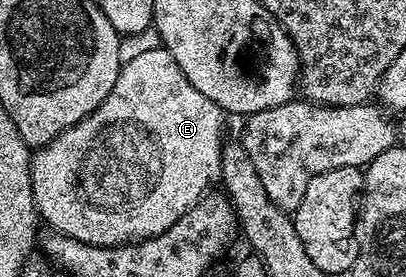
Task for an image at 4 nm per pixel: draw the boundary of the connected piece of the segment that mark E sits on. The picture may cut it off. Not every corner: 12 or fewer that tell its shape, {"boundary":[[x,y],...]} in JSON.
{"boundary":[[167,48],[30,158],[39,217],[115,248],[221,174],[224,113]]}

